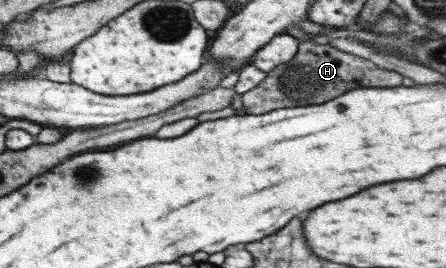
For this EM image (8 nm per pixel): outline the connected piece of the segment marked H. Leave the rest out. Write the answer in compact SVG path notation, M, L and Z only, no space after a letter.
M311 39L298 45L298 53L290 61L276 66L267 74L258 86L241 95L244 112L259 115L280 108L316 106L350 90L392 88L402 86L404 82L404 77L394 70L384 70L366 58L340 52L338 48L330 46L330 43L318 44Z

